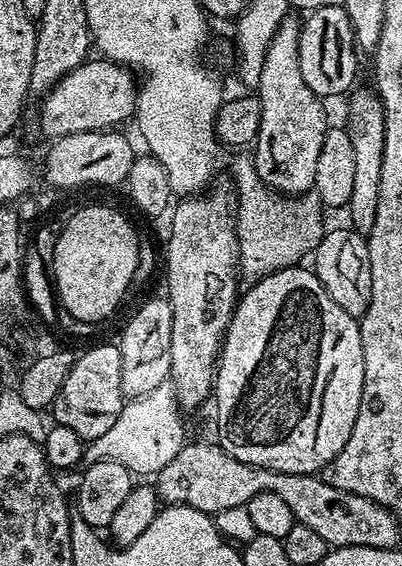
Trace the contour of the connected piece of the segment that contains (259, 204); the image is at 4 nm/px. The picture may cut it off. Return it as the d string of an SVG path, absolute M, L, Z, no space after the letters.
M245 159L241 165L241 174L237 177L235 188L235 228L237 231L237 251L239 254L239 269L249 279L260 279L268 273L277 273L280 269L287 269L298 264L301 256L316 249L317 244L327 232L325 225L326 214L316 192L310 191L294 196L290 199L285 195L278 195L269 186L264 185L259 179L257 168L252 160Z

